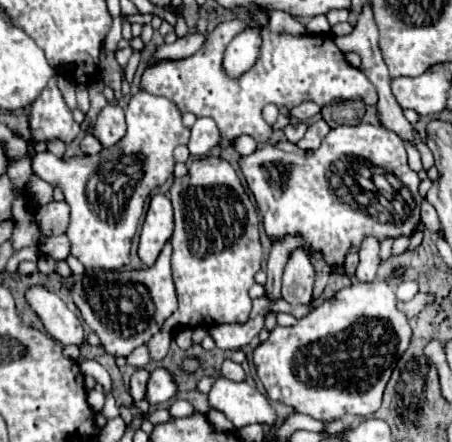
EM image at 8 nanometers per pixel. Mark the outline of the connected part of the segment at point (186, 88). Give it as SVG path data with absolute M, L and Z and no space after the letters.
M229 20L217 24L211 32L205 34L205 44L189 58L183 60L165 60L149 66L143 72L141 88L155 96L165 96L177 102L181 112L193 112L195 116L211 116L221 130L221 146L229 146L233 138L239 134L249 134L257 142L267 142L269 130L265 120L261 118L261 110L265 104L277 104L295 108L305 100L311 100L319 106L327 106L337 100L353 100L361 98L365 104L375 106L377 90L365 74L353 68L341 50L333 46L331 36L293 36L287 32L273 32L267 24L261 26L261 50L259 58L251 70L241 74L239 78L231 78L223 68L223 54L229 42L251 28L249 20Z

